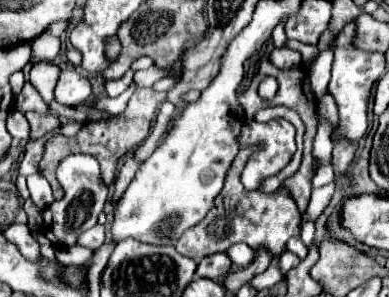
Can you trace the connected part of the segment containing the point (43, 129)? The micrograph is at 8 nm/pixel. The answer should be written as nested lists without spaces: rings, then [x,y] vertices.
[[[25,112],[25,118],[31,126],[31,138],[39,138],[39,136],[45,136],[47,132],[51,132],[53,128],[57,128],[61,122],[59,122],[59,116],[47,112],[47,114],[41,114],[41,112]]]

